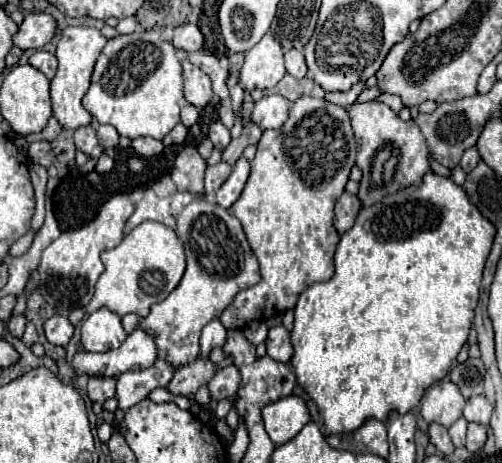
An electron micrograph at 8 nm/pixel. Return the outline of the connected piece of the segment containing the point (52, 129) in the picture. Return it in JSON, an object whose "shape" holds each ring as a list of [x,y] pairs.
{"shape":[[[52,116],[52,118],[48,120],[48,126],[46,126],[42,132],[38,132],[38,134],[30,134],[25,138],[28,143],[32,143],[34,140],[48,140],[48,142],[52,142],[54,138],[58,138],[60,132],[62,132],[62,128],[60,128],[58,120]]]}

